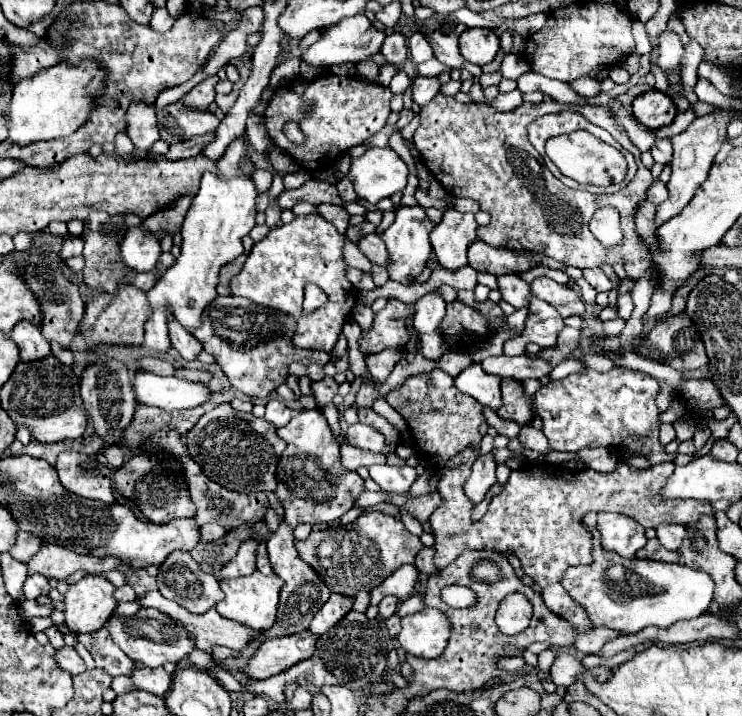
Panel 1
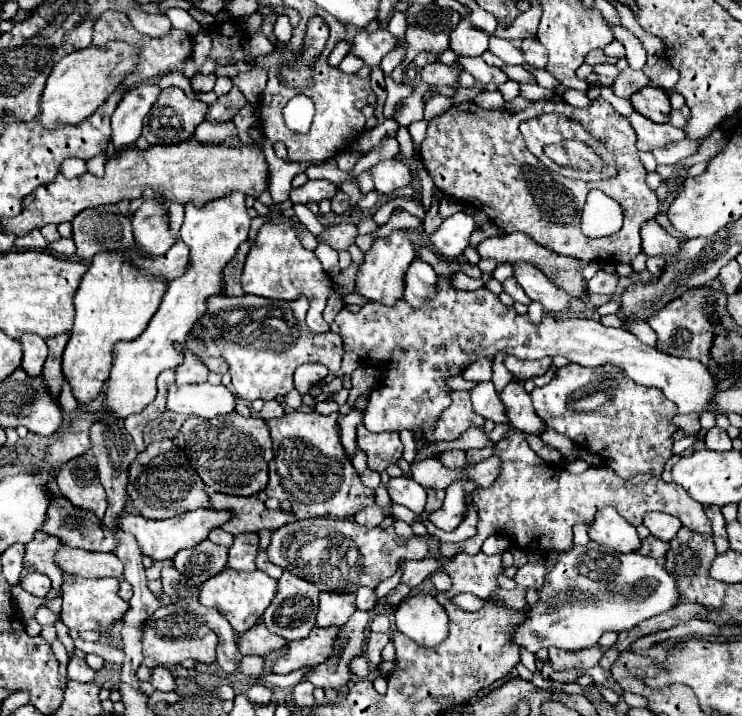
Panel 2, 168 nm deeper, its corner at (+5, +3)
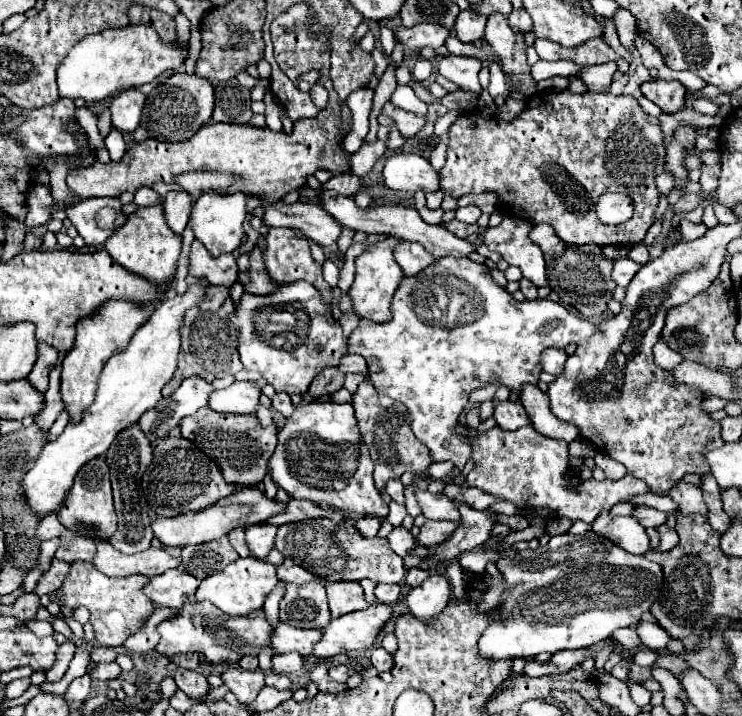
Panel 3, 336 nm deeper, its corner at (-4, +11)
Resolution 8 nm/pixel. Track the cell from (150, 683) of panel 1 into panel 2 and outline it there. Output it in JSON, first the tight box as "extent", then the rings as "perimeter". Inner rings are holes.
{"extent":[151,666,177,692],"perimeter":[[[157,666],[157,668],[153,670],[151,684],[153,684],[157,690],[161,690],[161,692],[169,692],[169,690],[175,690],[175,688],[177,688],[177,686],[175,686],[175,678],[173,678],[171,672],[169,672],[167,668],[163,668],[163,666]]]}

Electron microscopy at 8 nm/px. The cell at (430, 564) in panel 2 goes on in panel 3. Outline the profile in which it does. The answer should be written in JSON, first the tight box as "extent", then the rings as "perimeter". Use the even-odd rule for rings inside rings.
{"extent":[420,504,496,570],"perimeter":[[[460,504],[458,510],[460,510],[460,516],[462,516],[462,524],[452,534],[450,540],[446,540],[446,542],[442,542],[434,548],[434,558],[432,556],[424,558],[424,562],[420,564],[422,570],[430,570],[432,560],[438,562],[438,564],[454,560],[462,552],[468,552],[468,550],[482,546],[490,538],[490,530],[496,522],[492,512],[486,512],[486,510],[478,512],[478,510],[474,510],[466,504]]]}

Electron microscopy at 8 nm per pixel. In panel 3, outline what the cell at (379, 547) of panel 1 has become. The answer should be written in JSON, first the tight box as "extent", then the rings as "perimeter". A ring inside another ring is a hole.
{"extent":[276,518,406,584],"perimeter":[[[310,518],[302,522],[284,524],[278,528],[276,548],[308,572],[320,576],[326,582],[360,582],[362,578],[370,578],[374,582],[390,582],[400,584],[406,576],[406,568],[402,558],[390,550],[386,538],[374,536],[364,538],[352,520],[334,522],[328,518]]]}

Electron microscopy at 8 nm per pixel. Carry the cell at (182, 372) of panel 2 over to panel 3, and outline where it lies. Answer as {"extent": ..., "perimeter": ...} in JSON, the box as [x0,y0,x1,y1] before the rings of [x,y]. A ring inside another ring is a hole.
{"extent":[138,376,212,442],"perimeter":[[[190,376],[180,384],[172,398],[164,398],[152,410],[144,412],[138,424],[152,442],[160,436],[168,436],[184,416],[190,416],[206,406],[208,394],[212,390],[212,384],[208,384],[206,380]]]}

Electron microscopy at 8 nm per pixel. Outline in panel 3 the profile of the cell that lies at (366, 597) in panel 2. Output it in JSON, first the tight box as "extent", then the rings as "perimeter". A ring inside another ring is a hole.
{"extent":[374,582,402,604],"perimeter":[[[380,582],[374,592],[376,592],[376,598],[378,598],[380,604],[394,604],[400,598],[400,590],[402,588],[398,584],[384,584],[384,582]]]}

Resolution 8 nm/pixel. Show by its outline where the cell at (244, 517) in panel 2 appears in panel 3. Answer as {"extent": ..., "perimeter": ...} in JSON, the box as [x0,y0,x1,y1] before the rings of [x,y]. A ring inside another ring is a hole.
{"extent":[266,498,344,526],"perimeter":[[[290,498],[286,504],[286,510],[282,514],[272,516],[270,520],[266,520],[266,524],[274,524],[274,526],[282,526],[282,524],[290,524],[290,522],[298,522],[298,520],[308,520],[308,518],[332,518],[332,520],[344,520],[344,514],[332,508],[320,508],[316,504],[310,504],[310,500],[294,500]]]}

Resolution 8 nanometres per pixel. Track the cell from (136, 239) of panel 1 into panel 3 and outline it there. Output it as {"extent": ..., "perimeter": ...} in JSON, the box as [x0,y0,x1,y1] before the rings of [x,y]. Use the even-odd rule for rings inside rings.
{"extent":[162,190,190,234],"perimeter":[[[176,190],[176,192],[168,192],[162,198],[162,206],[164,206],[164,218],[168,228],[174,234],[182,234],[186,222],[188,222],[188,212],[190,212],[190,196],[184,190]]]}

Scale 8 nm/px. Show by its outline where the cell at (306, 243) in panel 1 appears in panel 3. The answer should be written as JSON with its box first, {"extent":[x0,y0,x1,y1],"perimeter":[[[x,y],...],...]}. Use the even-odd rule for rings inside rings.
{"extent":[264,226,334,308],"perimeter":[[[282,226],[282,228],[270,228],[268,230],[266,250],[264,250],[264,264],[266,264],[266,270],[268,270],[270,278],[276,284],[292,284],[292,282],[298,282],[298,280],[306,280],[306,282],[314,284],[314,288],[318,288],[318,292],[322,294],[324,304],[328,308],[332,306],[334,294],[332,294],[332,288],[322,278],[322,266],[312,258],[310,246],[304,240],[294,238],[294,232],[290,228]]]}

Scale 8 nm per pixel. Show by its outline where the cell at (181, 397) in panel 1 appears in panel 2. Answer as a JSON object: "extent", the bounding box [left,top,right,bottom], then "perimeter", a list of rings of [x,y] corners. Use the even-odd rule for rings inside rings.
{"extent":[167,384,235,418],"perimeter":[[[175,384],[169,386],[167,394],[167,408],[185,416],[201,416],[201,418],[215,418],[225,416],[235,410],[235,394],[225,386],[183,386],[177,388]]]}

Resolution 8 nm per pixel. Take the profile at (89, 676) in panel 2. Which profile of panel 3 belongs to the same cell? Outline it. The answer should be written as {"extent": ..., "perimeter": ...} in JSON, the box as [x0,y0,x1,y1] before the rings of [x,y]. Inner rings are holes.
{"extent":[90,662,120,680],"perimeter":[[[92,662],[90,678],[92,680],[112,680],[120,676],[120,666],[116,662]]]}

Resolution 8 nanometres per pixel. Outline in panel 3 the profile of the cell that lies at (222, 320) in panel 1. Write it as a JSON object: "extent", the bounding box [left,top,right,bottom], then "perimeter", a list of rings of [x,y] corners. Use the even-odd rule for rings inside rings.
{"extent":[232,282,348,396],"perimeter":[[[306,282],[278,286],[266,296],[244,292],[232,314],[232,324],[238,330],[238,352],[244,370],[260,372],[276,392],[290,396],[306,394],[314,376],[326,366],[336,366],[340,356],[348,352],[342,326],[322,304],[318,290]]]}

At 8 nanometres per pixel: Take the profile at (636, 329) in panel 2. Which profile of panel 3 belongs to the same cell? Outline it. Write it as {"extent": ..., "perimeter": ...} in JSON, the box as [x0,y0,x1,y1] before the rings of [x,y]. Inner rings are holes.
{"extent":[654,337,683,370],"perimeter":[[[661,337],[654,346],[654,358],[656,358],[656,364],[665,370],[672,370],[676,364],[680,364],[683,360],[683,356],[670,350],[670,346]]]}

